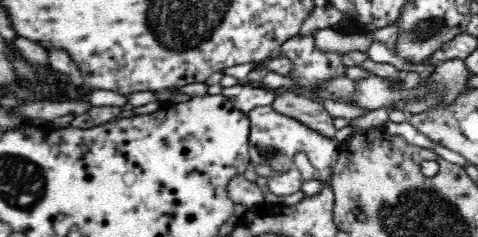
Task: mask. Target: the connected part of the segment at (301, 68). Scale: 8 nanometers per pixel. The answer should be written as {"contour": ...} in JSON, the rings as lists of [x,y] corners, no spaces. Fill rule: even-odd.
{"contour":[[[295,35],[280,46],[281,56],[293,61],[292,78],[300,86],[319,86],[325,78],[335,78],[345,74],[345,65],[341,64],[341,55],[323,53],[315,47],[311,35],[299,37]]]}

